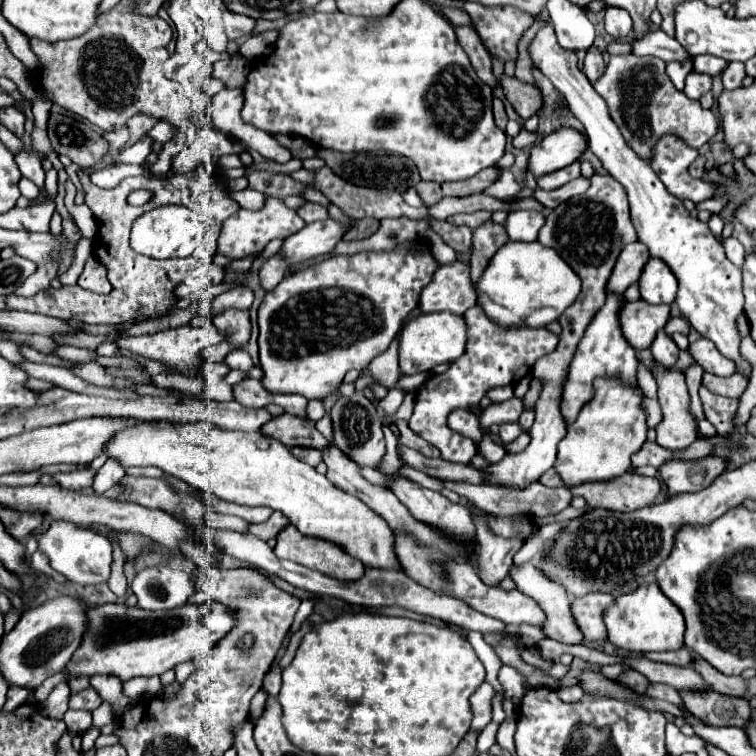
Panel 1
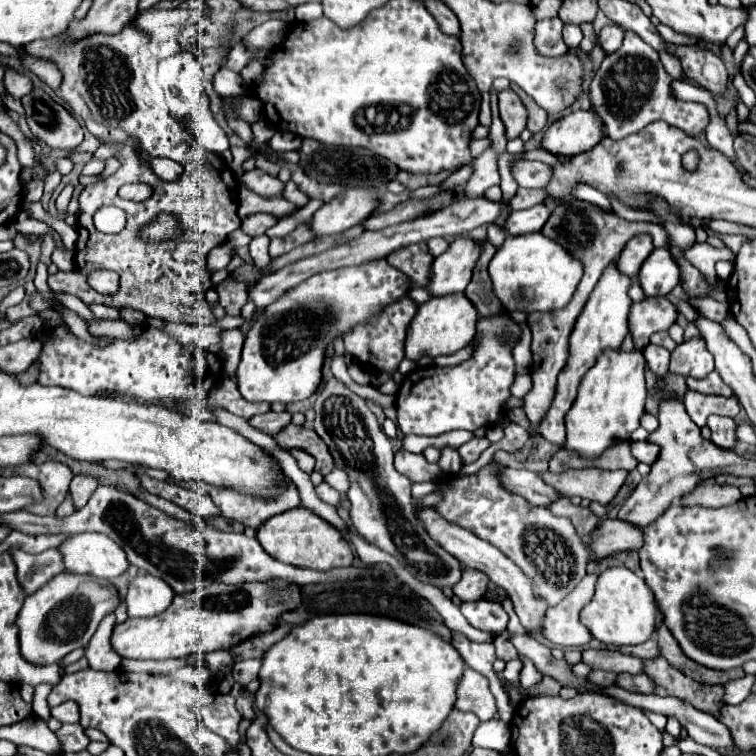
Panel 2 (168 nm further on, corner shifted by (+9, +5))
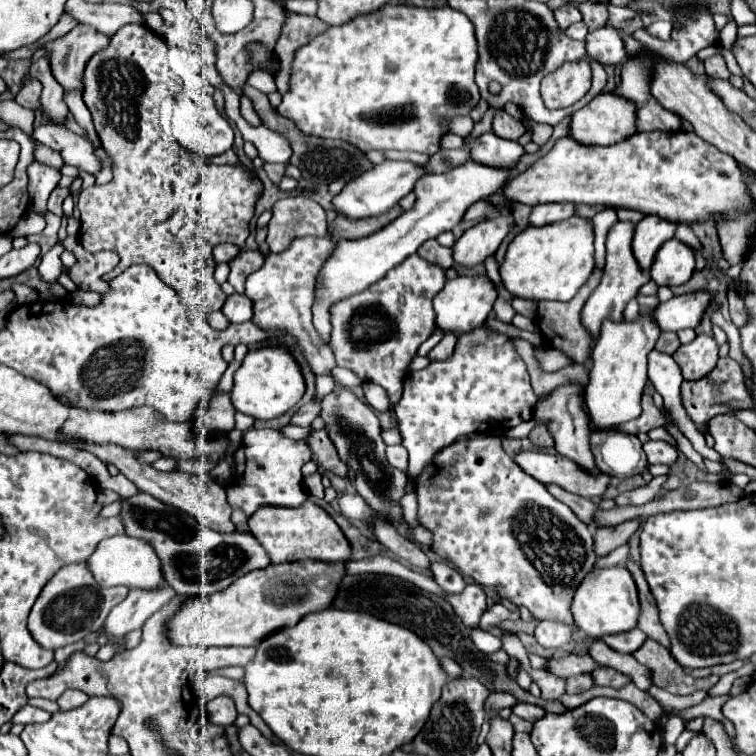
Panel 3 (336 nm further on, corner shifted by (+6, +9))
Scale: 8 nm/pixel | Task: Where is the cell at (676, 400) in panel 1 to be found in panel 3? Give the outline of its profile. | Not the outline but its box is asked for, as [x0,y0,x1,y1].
[595,518,641,556]

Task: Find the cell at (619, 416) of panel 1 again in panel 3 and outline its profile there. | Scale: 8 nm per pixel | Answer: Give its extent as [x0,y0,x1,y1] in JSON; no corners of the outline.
[585,314,661,430]

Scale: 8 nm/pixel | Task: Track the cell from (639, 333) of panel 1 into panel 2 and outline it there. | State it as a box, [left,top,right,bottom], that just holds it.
[630,298,678,350]

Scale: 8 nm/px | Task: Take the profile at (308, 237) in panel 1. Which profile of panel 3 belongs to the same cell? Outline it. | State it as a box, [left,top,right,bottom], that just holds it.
[333,160,425,220]

